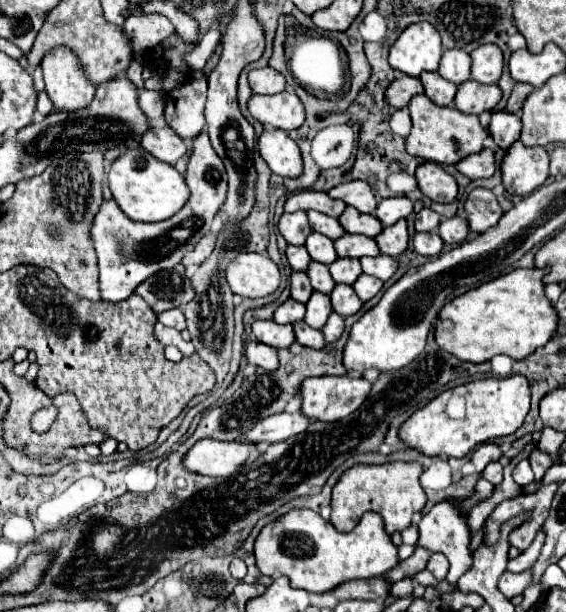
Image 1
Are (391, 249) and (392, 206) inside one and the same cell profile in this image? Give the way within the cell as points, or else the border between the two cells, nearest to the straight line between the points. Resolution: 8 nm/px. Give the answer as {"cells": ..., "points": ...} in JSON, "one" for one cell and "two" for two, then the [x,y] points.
{"cells":"two","points":[[384,227],[394,225],[395,223],[397,223],[397,221],[399,221],[399,219],[405,218]]}

